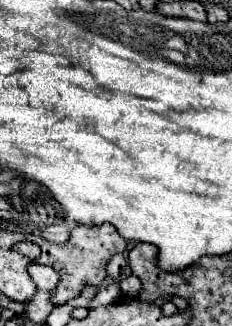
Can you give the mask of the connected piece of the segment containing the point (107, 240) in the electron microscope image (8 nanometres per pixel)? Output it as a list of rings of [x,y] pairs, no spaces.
[[[104,223],[100,227],[76,227],[72,231],[68,243],[64,245],[54,245],[54,243],[44,243],[44,239],[34,237],[36,245],[40,245],[42,255],[38,257],[38,263],[42,265],[56,265],[56,271],[60,273],[60,285],[56,287],[56,305],[64,305],[70,299],[78,297],[86,285],[102,285],[106,279],[106,263],[112,255],[122,253],[126,249],[126,241],[120,239],[118,231]]]

